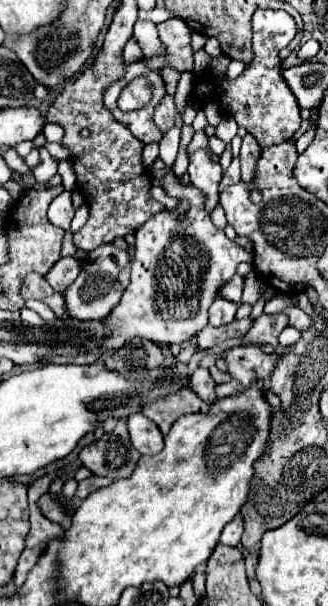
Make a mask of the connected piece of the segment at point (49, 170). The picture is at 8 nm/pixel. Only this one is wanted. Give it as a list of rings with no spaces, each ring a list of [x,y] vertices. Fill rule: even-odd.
[[[43,147],[39,149],[39,153],[41,153],[41,165],[33,169],[33,175],[35,175],[37,183],[45,185],[57,173],[57,161],[53,161],[53,157]]]

